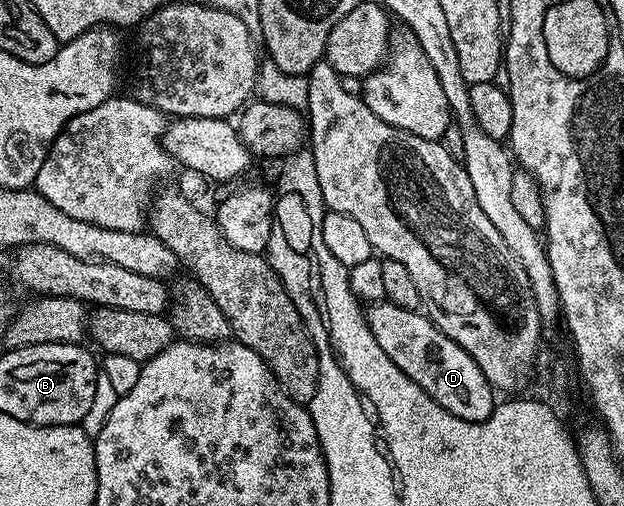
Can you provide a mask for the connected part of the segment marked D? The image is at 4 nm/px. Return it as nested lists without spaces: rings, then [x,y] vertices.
[[[378,302],[366,309],[366,324],[375,335],[380,349],[395,366],[407,374],[409,380],[426,392],[431,399],[439,402],[443,410],[478,424],[493,413],[495,390],[487,382],[483,370],[447,334],[435,327],[428,315],[420,311],[403,310],[388,302]]]

